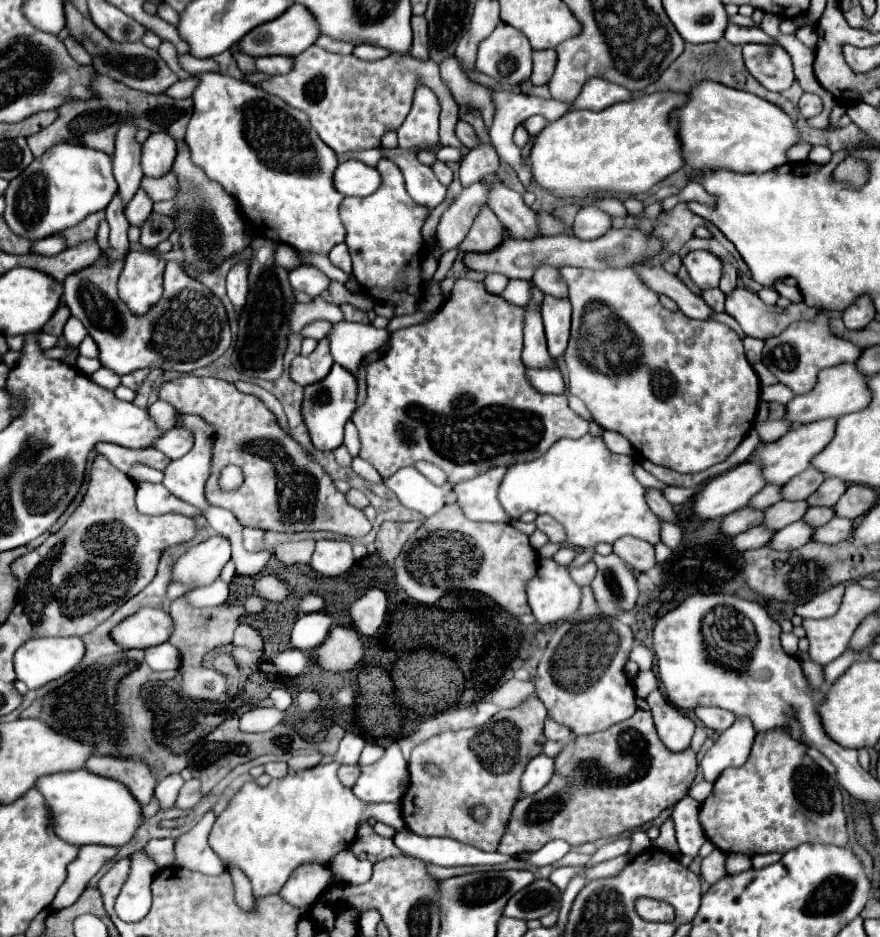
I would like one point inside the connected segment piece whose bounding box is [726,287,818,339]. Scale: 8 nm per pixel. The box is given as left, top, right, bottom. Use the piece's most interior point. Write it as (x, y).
(757, 319)

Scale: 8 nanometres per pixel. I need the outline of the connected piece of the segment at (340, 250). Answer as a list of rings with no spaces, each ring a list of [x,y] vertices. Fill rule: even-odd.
[[[344,242],[336,245],[332,249],[332,251],[330,251],[328,259],[332,261],[332,265],[336,265],[336,267],[340,267],[342,271],[350,273],[350,267],[352,267],[352,262],[351,262],[352,260],[350,253],[348,251],[348,247]]]

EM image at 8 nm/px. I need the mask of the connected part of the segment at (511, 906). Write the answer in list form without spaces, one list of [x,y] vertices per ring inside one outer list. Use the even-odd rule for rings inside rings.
[[[538,879],[520,893],[516,893],[504,907],[504,917],[540,919],[554,909],[560,909],[560,891],[546,879]],[[538,891],[538,893],[536,893]]]

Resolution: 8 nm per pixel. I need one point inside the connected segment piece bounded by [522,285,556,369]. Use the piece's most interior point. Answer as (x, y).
(535, 355)

